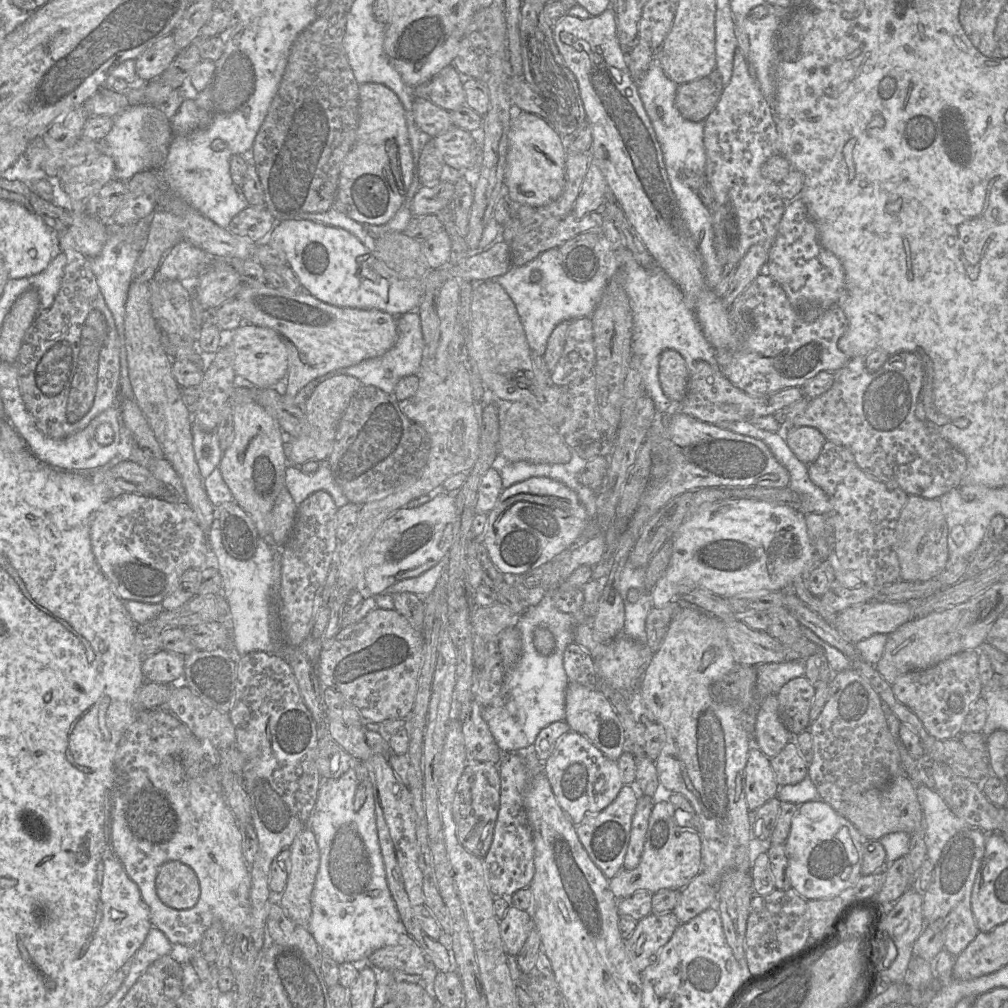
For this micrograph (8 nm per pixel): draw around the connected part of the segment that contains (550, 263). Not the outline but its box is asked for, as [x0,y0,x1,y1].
[493,235,618,356]

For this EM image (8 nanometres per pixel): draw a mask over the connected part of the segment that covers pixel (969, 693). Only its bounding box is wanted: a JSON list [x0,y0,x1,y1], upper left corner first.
[892,650,983,740]

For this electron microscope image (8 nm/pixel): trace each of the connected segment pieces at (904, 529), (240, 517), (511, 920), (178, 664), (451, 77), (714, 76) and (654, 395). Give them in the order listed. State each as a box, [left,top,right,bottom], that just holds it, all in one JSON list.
[[894,495,948,581],[214,502,259,560],[500,905,534,957],[141,649,184,684],[427,64,466,111],[675,68,723,122],[619,248,718,414]]

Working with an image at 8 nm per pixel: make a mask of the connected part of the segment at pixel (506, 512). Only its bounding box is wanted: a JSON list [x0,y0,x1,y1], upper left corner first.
[483,477,589,585]

